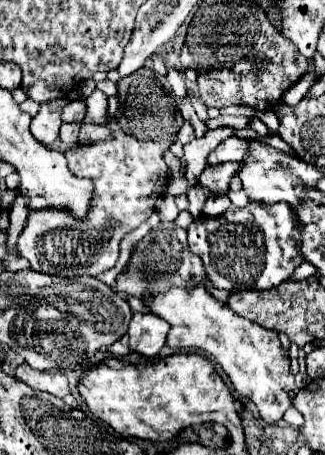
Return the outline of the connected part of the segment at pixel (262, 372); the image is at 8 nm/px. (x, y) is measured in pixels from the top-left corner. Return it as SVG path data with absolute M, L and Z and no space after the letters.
M202 284L190 288L170 286L166 292L144 296L142 302L152 314L170 324L166 346L200 348L222 366L236 392L256 404L264 422L276 424L282 420L298 388L294 384L294 376L290 374L290 360L284 358L278 332L266 330L260 324L238 316L226 304L218 302Z

